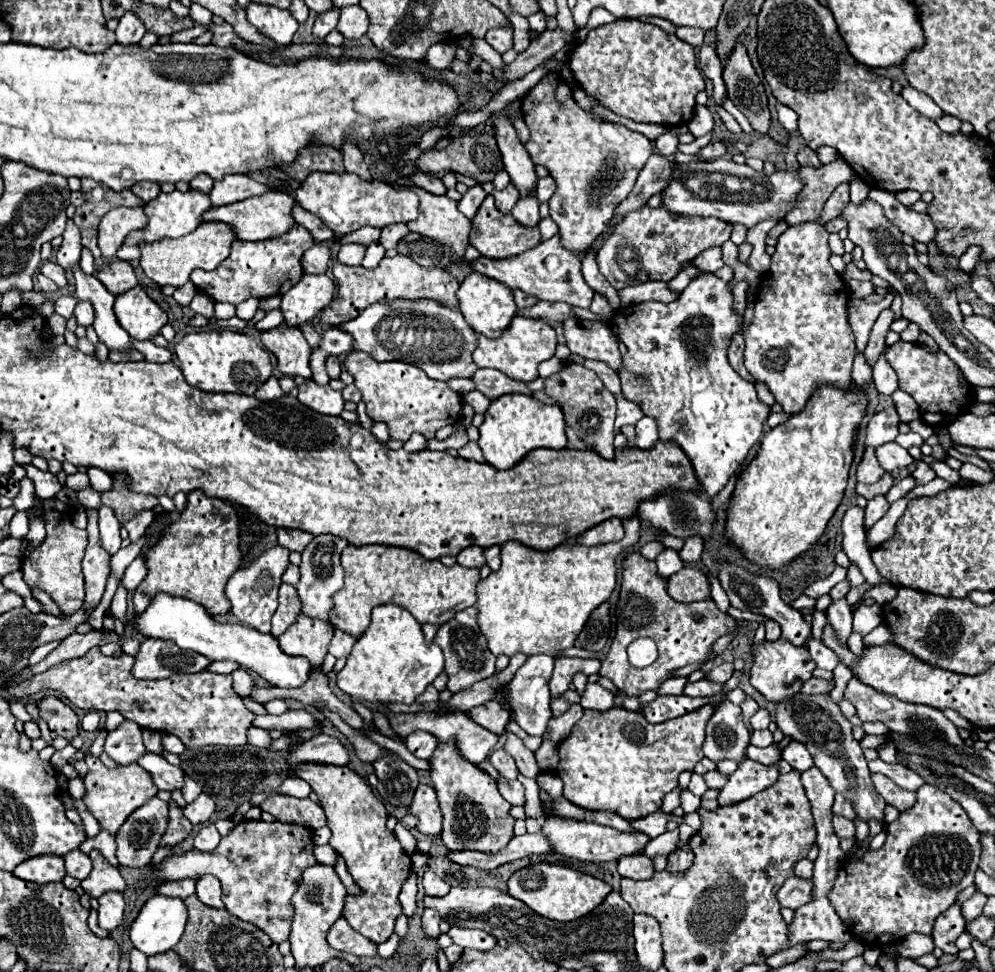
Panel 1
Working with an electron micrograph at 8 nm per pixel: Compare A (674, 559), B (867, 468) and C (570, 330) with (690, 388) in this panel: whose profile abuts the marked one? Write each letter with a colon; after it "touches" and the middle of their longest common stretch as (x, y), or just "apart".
A: apart
B: apart
C: touches (613, 332)

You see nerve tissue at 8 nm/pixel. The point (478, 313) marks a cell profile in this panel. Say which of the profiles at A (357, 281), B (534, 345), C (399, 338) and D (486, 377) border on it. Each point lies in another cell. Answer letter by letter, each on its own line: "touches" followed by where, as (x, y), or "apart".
A: touches (456, 296)
B: touches (500, 334)
C: touches (465, 320)
D: apart

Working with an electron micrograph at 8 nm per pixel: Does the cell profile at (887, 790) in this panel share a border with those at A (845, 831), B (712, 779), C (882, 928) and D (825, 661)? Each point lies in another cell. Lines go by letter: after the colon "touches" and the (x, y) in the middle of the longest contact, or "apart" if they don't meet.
A: apart
B: apart
C: touches (912, 803)
D: apart

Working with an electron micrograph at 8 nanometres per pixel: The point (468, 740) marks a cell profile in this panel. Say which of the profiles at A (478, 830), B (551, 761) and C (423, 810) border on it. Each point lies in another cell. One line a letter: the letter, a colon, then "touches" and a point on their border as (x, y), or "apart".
A: touches (459, 749)
B: apart
C: apart

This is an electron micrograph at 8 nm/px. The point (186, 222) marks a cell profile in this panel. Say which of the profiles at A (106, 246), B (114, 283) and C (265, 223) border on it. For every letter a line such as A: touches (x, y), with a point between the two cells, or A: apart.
A: touches (133, 230)
B: touches (124, 260)
C: touches (205, 213)

